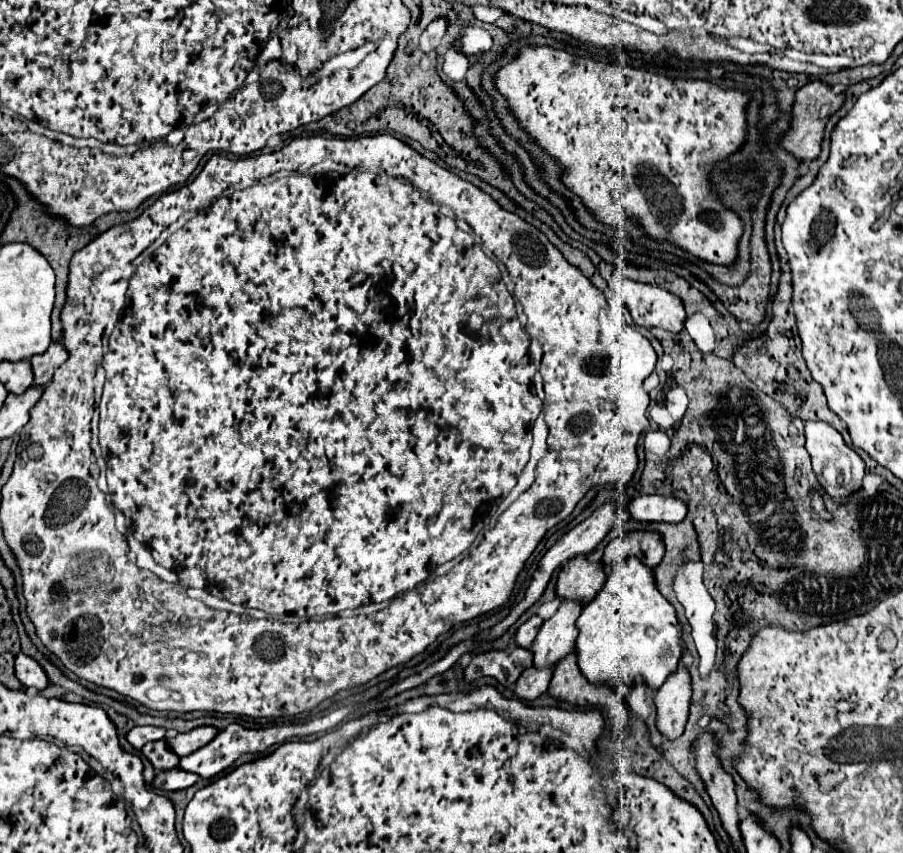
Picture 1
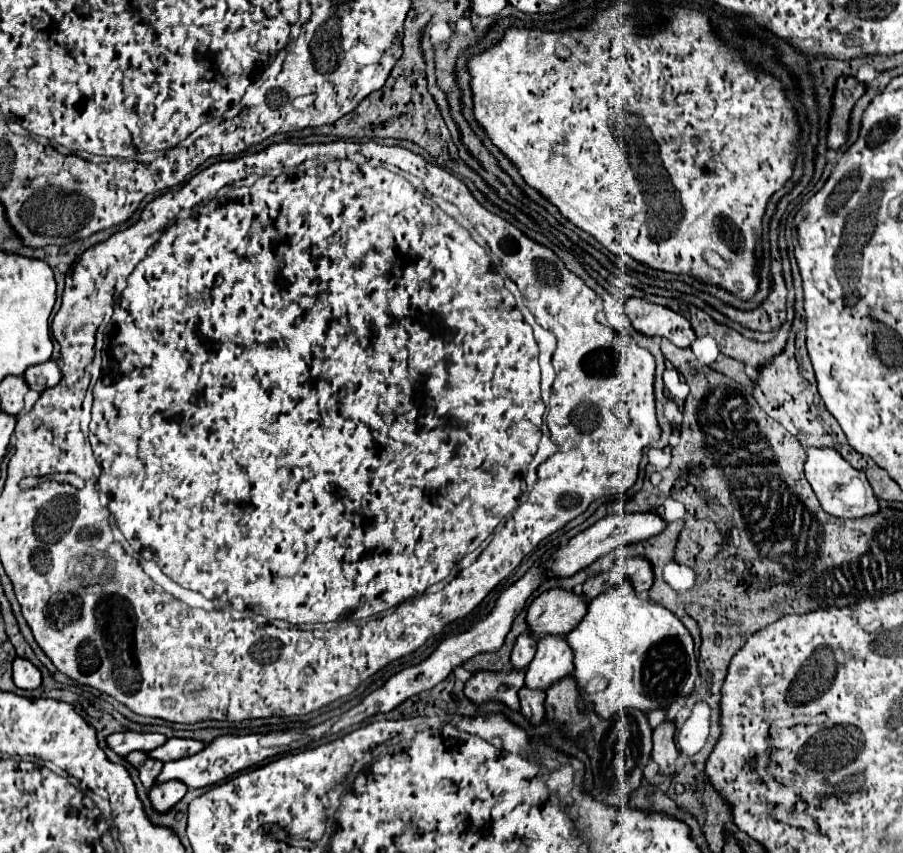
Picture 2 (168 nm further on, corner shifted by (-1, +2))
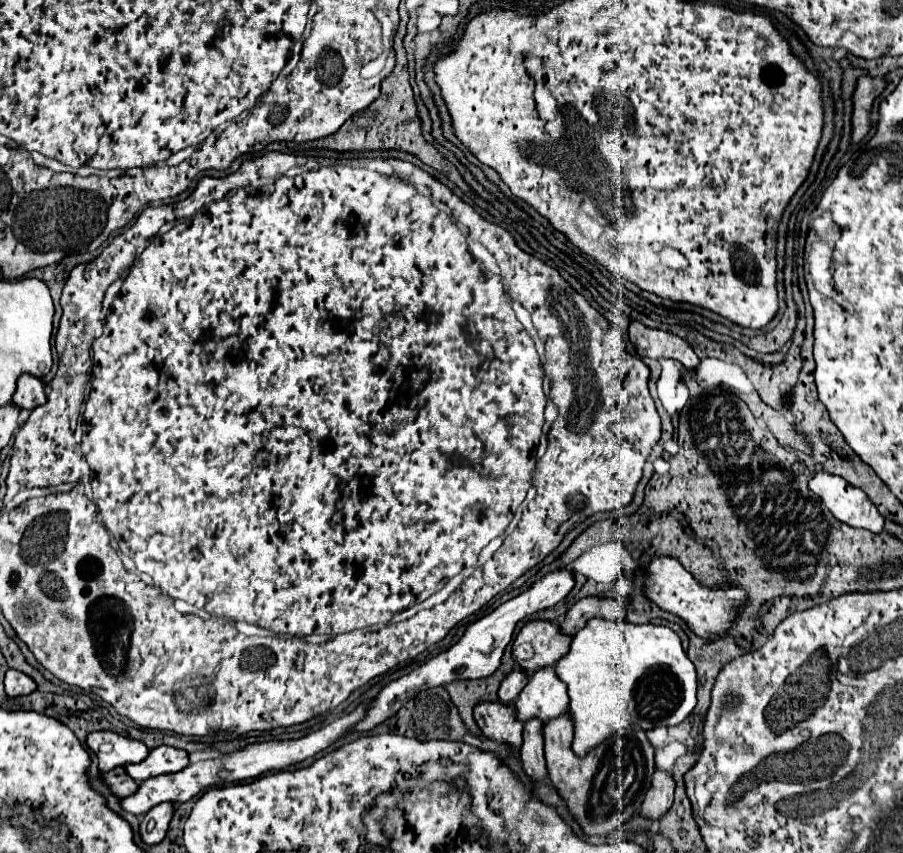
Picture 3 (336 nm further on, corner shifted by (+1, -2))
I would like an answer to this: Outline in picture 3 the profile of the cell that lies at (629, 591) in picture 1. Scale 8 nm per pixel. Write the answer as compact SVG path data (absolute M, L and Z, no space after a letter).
M592 617L586 627L572 637L568 653L556 663L556 673L568 685L570 715L574 719L572 749L580 757L616 731L628 729L632 723L638 723L646 731L660 725L670 727L682 723L696 707L698 683L694 665L684 653L680 637L666 625L636 625L628 621L606 621L604 617Z

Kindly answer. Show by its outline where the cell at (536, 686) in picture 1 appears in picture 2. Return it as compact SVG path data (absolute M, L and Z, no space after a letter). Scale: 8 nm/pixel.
M526 687L520 689L520 705L522 705L522 715L526 721L532 725L538 725L544 717L544 693L542 691L530 691Z

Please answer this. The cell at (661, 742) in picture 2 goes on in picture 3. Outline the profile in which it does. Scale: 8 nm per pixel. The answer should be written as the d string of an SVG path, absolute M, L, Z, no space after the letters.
M656 769L652 775L652 787L648 789L646 799L642 803L642 815L650 819L660 819L672 805L674 789L676 789L676 783L672 773Z

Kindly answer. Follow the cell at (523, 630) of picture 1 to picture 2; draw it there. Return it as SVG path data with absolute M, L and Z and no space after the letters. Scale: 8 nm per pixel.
M530 633L520 635L514 645L512 657L510 657L512 669L518 669L518 671L526 669L530 665L530 661L534 659L534 653L536 653L536 639Z

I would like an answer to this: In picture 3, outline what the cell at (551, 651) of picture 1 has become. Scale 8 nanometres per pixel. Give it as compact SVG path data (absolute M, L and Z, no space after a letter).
M554 665L540 667L530 675L526 687L516 697L516 711L522 721L532 717L546 721L568 711L566 683L558 679Z

